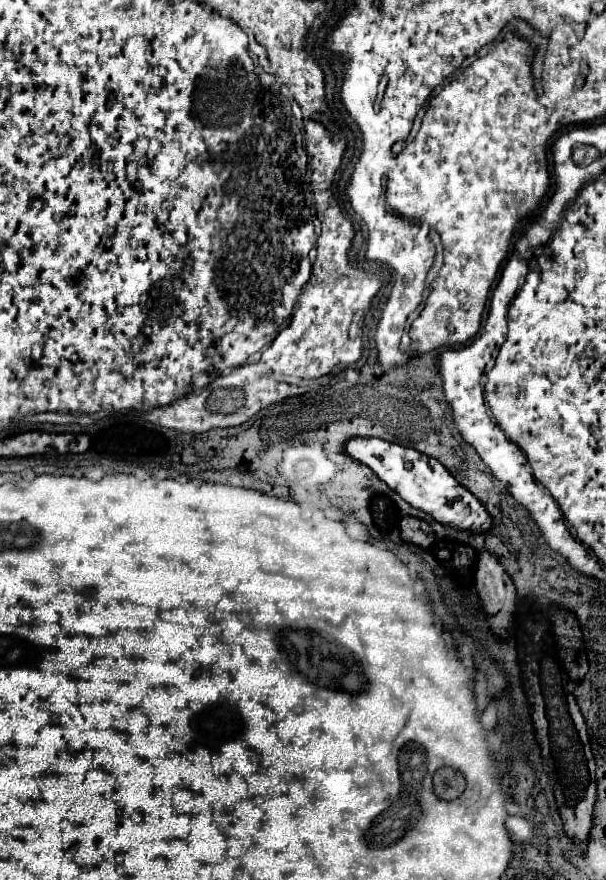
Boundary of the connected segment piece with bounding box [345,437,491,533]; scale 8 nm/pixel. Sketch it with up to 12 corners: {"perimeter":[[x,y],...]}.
{"perimeter":[[377,437],[345,453],[413,507],[487,531],[485,507],[433,457]]}

